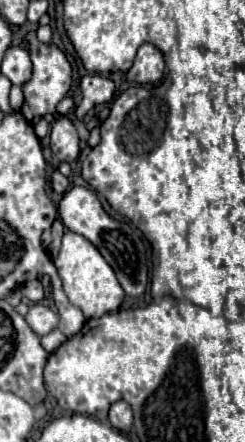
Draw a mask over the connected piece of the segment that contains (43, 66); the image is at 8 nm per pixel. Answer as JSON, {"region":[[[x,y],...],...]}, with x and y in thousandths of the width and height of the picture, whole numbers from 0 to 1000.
{"region":[[[114,72],[106,95],[114,95],[114,118],[122,118],[139,158],[131,158],[131,176],[90,195],[98,240],[82,244],[82,253],[98,258],[98,267],[122,281],[147,281],[171,262],[229,258],[229,235],[269,217],[269,208],[294,195],[294,154],[286,154],[278,131],[261,127],[261,118],[229,100],[171,100],[147,86],[147,72]]]}

